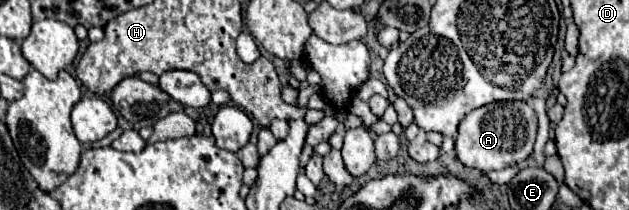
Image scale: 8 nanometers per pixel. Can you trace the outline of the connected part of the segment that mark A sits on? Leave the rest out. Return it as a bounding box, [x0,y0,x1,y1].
[454,101,538,173]

